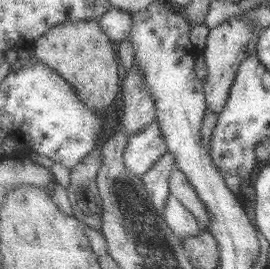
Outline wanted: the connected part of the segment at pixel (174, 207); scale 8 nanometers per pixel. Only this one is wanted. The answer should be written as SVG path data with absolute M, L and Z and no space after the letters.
M173 194L167 201L163 216L167 218L167 224L171 226L175 236L179 236L182 241L187 236L197 236L204 232L197 217Z

